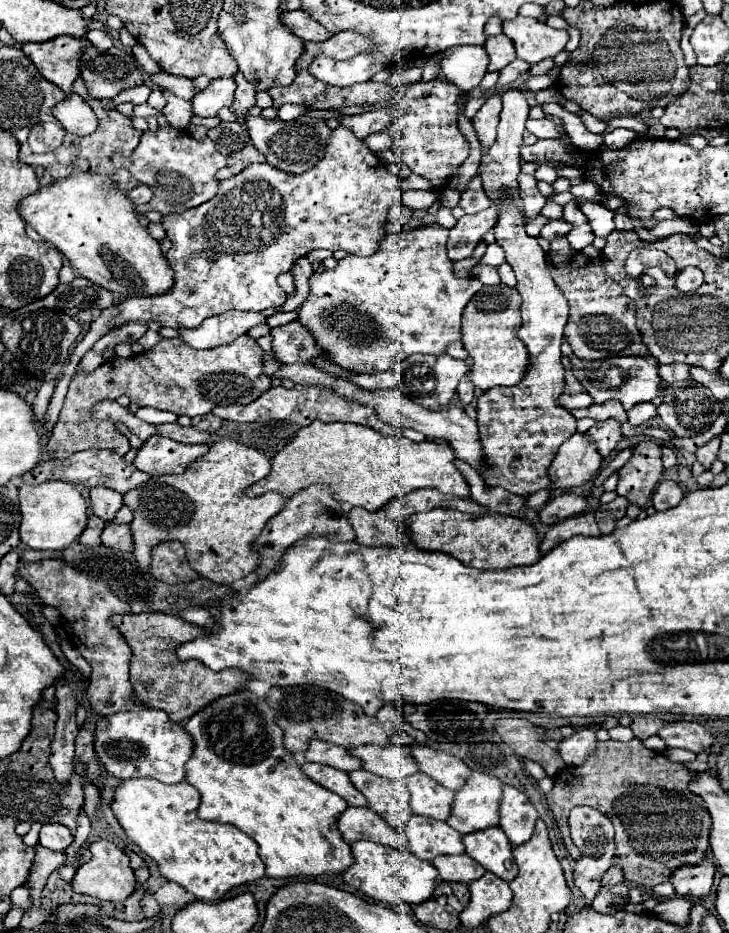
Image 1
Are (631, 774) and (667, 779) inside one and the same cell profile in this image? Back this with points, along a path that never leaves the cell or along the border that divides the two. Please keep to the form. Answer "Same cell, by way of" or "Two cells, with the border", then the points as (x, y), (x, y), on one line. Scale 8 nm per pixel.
Same cell, by way of (650, 775)

